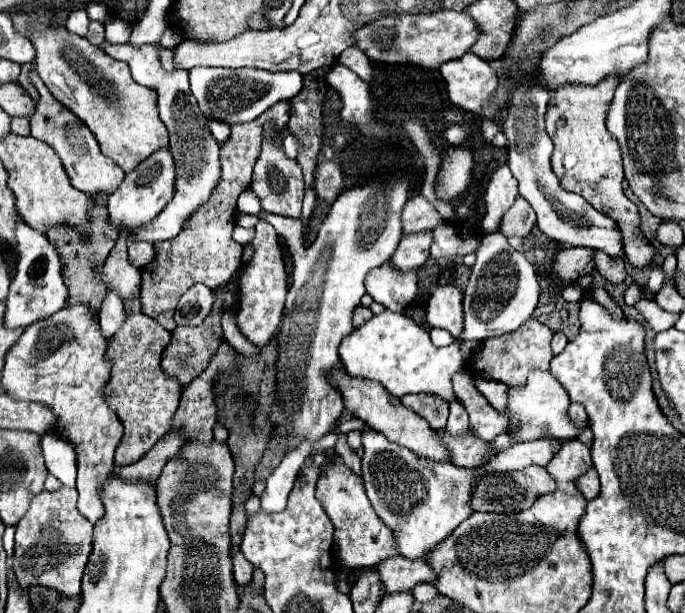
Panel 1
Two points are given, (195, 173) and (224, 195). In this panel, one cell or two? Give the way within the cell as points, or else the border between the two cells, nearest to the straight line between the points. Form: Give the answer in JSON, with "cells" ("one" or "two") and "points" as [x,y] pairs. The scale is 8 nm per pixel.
{"cells":"two","points":[[181,231],[188,222],[188,219],[195,212],[201,210],[203,206],[206,206],[206,203],[208,203],[218,186],[221,177],[220,144]]}

